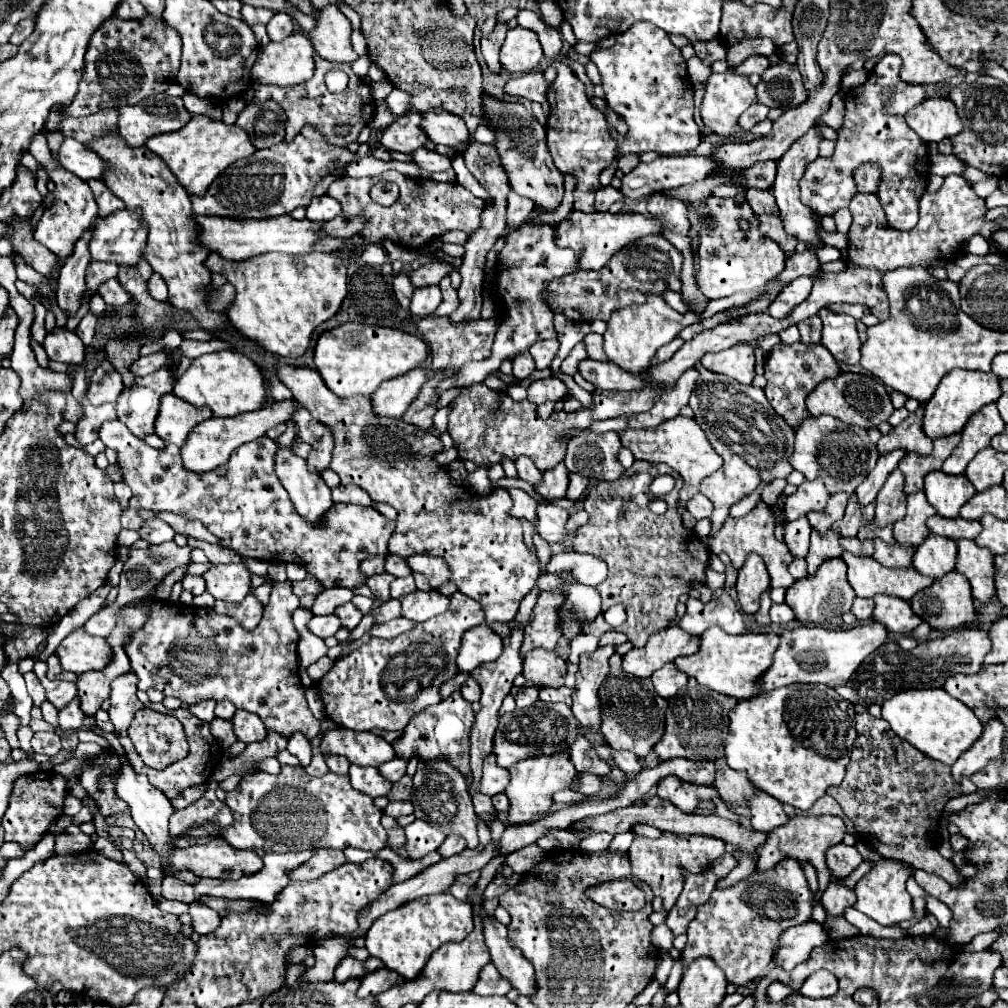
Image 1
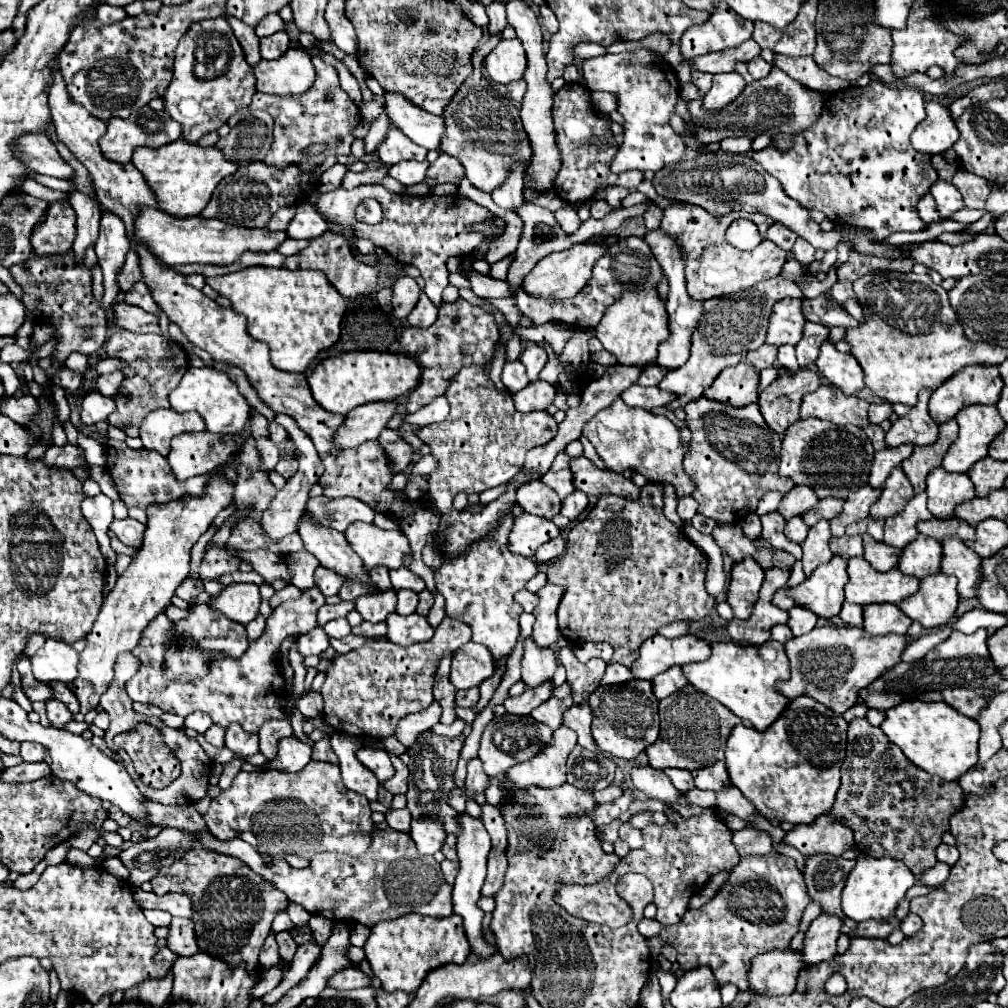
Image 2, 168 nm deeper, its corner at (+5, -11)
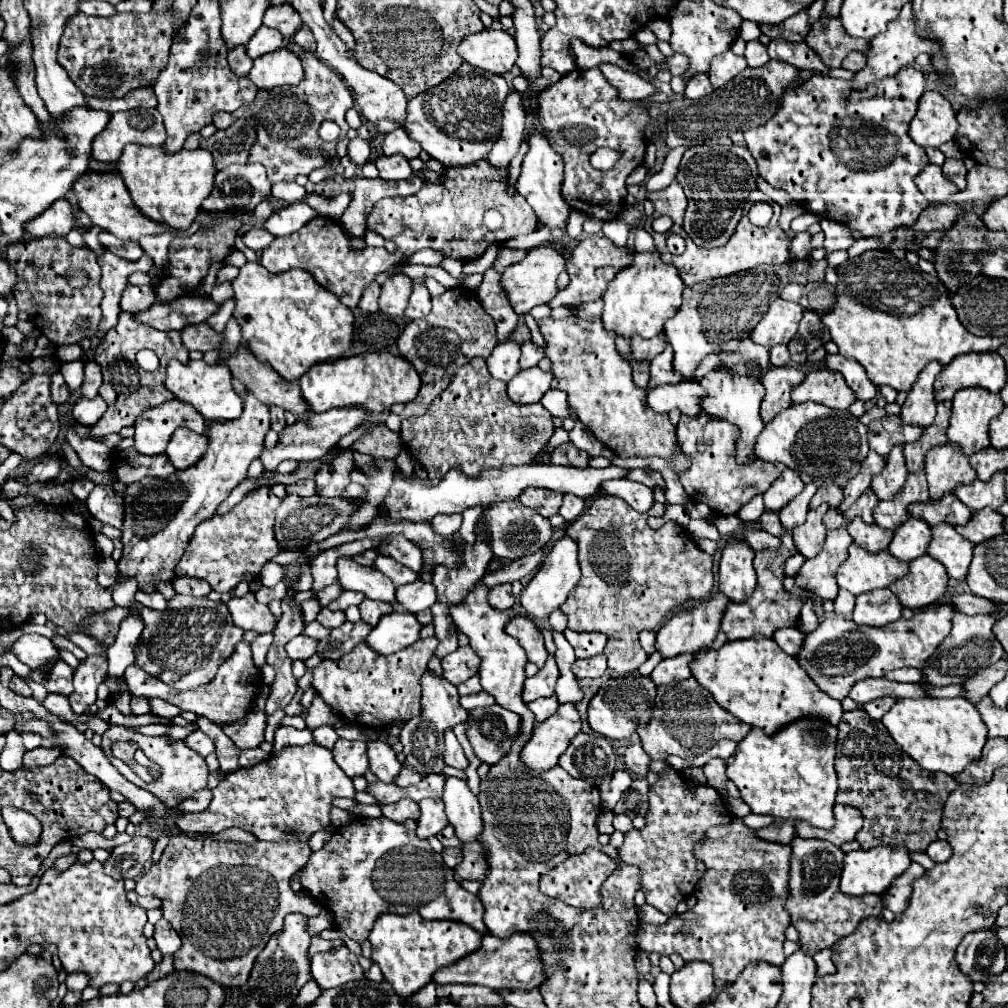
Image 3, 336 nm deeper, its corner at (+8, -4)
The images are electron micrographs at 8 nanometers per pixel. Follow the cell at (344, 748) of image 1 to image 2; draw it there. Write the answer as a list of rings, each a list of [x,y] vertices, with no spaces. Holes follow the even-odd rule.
[[[364,746],[358,750],[358,760],[374,772],[374,776],[378,778],[378,782],[386,782],[388,778],[394,776],[394,766],[390,762],[390,756],[386,750],[378,750],[378,748],[370,748]]]

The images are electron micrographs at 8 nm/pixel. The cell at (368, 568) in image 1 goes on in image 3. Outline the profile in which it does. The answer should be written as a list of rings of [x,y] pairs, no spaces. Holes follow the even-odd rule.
[[[333,583],[333,585],[325,587],[325,589],[317,595],[317,599],[319,599],[321,607],[327,607],[327,605],[329,605],[333,599],[337,599],[341,593],[343,593],[343,587],[341,587],[339,583]]]

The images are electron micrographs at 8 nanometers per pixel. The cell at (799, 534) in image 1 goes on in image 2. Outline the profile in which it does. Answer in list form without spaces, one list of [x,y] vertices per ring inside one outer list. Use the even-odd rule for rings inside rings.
[[[794,516],[794,518],[790,518],[790,520],[786,522],[786,536],[788,536],[792,542],[800,544],[800,542],[806,538],[806,534],[808,534],[808,526],[804,524],[802,516]]]

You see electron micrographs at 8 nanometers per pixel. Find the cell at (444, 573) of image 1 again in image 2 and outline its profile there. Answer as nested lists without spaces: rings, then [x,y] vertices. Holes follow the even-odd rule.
[[[398,568],[394,572],[390,572],[390,580],[394,590],[402,590],[402,588],[410,588],[414,592],[422,592],[426,588],[426,584],[422,582],[420,576],[412,574],[408,568]]]

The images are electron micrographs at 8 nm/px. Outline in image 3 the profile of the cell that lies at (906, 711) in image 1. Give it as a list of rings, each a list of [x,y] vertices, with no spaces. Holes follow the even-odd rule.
[[[899,699],[881,719],[889,735],[901,749],[915,759],[927,771],[943,771],[947,775],[957,775],[967,763],[981,757],[981,749],[987,741],[987,727],[977,711],[977,707],[963,699]]]

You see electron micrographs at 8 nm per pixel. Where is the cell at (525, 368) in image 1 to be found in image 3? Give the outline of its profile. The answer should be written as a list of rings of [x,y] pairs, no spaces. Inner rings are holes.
[[[503,341],[503,343],[497,343],[497,347],[493,349],[493,353],[489,355],[487,359],[487,367],[489,367],[489,373],[499,379],[499,381],[511,381],[519,371],[519,345],[515,341]]]

